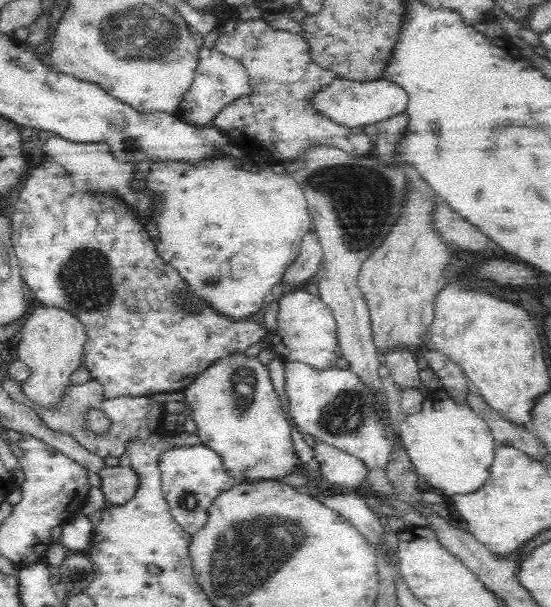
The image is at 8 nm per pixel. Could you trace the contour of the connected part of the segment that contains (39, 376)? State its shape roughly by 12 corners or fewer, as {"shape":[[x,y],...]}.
{"shape":[[40,304],[21,322],[25,394],[52,406],[81,368],[86,331]]}

